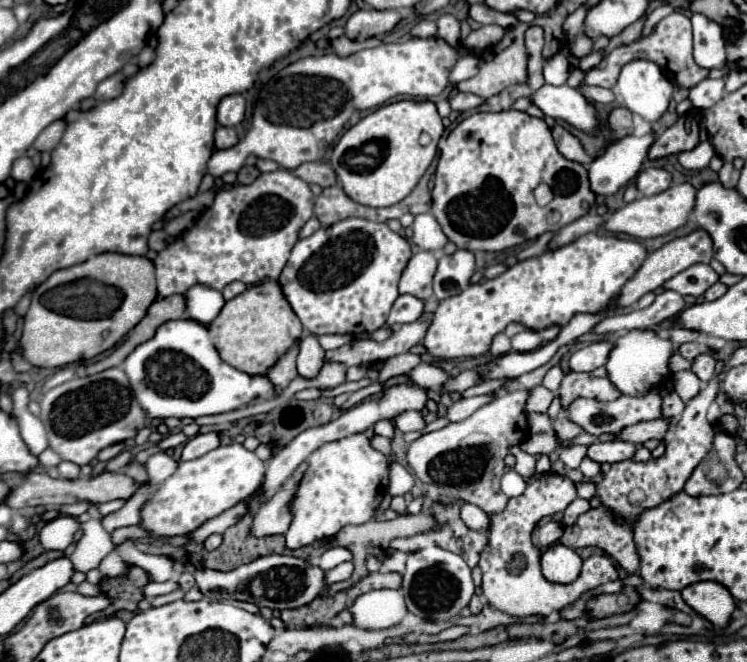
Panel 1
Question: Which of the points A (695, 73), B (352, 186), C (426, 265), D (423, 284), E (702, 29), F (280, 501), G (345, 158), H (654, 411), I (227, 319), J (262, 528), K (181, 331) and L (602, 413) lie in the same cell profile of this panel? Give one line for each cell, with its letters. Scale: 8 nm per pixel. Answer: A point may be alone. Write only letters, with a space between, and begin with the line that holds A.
A
B G
C D
E
F J
H L
I
K

